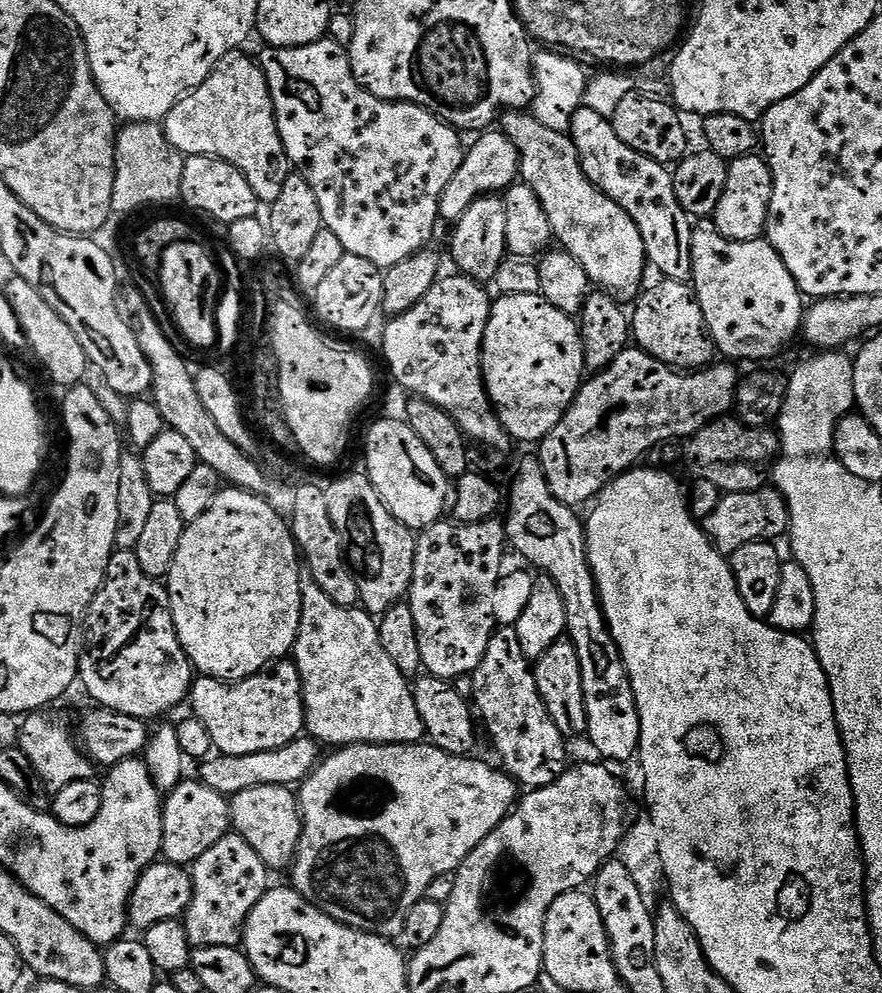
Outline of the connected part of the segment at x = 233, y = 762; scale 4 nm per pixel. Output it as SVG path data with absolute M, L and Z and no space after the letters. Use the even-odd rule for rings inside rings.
M304 734L300 739L278 750L262 750L258 754L237 756L216 754L199 765L198 780L199 783L210 786L210 790L218 790L218 794L229 798L242 794L242 790L254 790L258 786L300 786L320 767L320 751L321 745L311 736Z

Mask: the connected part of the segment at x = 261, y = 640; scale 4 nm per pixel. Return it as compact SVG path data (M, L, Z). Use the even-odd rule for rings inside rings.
M225 487L217 492L210 510L202 514L202 518L191 521L182 534L182 542L178 542L178 554L174 554L174 562L170 566L166 577L168 597L172 603L172 617L180 645L188 659L192 661L193 669L200 676L212 676L215 680L235 682L244 680L248 676L255 676L257 672L265 671L269 666L283 661L284 656L293 651L296 646L296 635L300 629L300 611L302 610L302 594L300 593L300 578L302 575L302 557L296 546L296 539L292 536L289 521L284 520L264 501L263 495L247 492L244 488Z

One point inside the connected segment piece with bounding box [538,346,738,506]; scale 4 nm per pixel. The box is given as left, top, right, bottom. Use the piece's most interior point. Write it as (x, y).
(637, 403)

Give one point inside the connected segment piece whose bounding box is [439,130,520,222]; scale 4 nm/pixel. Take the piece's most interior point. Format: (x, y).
(490, 166)

